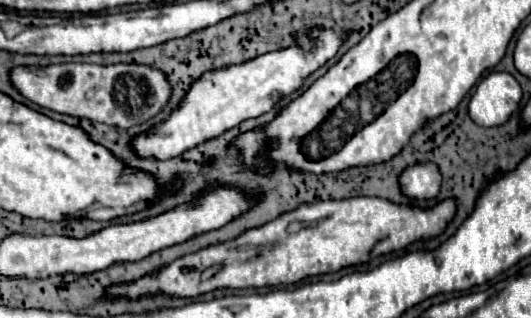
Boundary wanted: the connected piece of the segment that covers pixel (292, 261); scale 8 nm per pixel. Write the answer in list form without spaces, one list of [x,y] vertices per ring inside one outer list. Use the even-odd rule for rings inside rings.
[[[348,198],[316,204],[302,204],[266,226],[254,228],[236,240],[208,246],[196,254],[182,256],[156,274],[130,284],[112,286],[108,296],[138,298],[142,294],[164,292],[180,298],[194,298],[216,288],[262,288],[278,284],[296,284],[306,276],[338,272],[346,266],[364,264],[370,258],[406,248],[418,240],[440,236],[456,214],[456,202],[446,198],[432,208],[412,204],[394,204],[384,198]],[[184,268],[190,268],[184,272]]]

